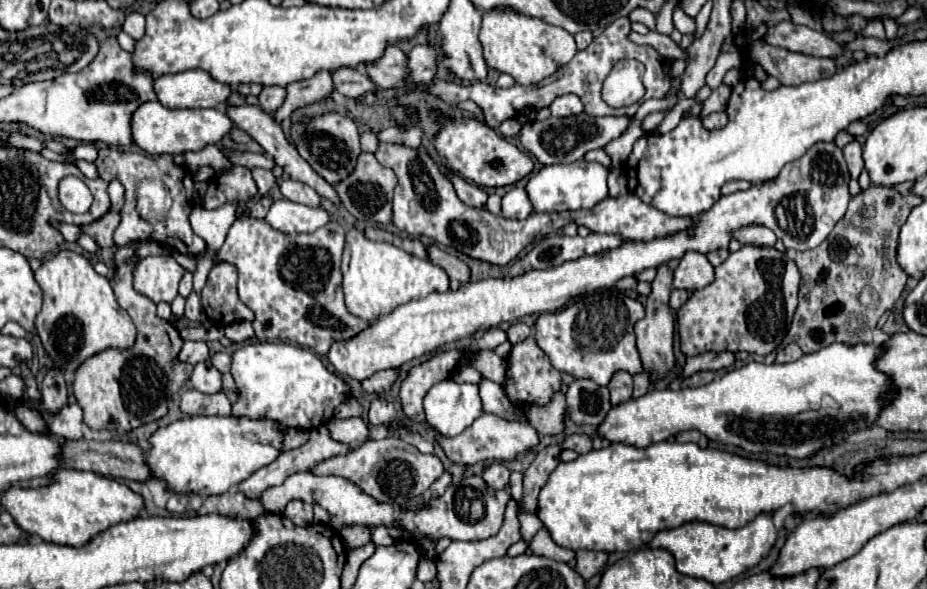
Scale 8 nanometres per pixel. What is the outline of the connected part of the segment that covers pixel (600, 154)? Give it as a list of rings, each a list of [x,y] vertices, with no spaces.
[[[592,150],[592,152],[588,152],[586,160],[588,160],[588,162],[600,162],[600,164],[602,164],[606,170],[612,170],[610,156],[608,156],[604,150]]]

